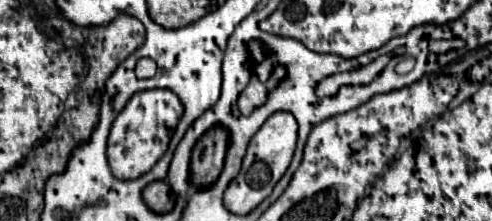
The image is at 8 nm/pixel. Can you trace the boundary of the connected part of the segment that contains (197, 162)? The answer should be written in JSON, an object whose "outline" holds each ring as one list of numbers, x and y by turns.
{"outline":[[211,127,201,135,191,155,191,181,195,185,207,187,219,177,227,147,229,131,225,127]]}

